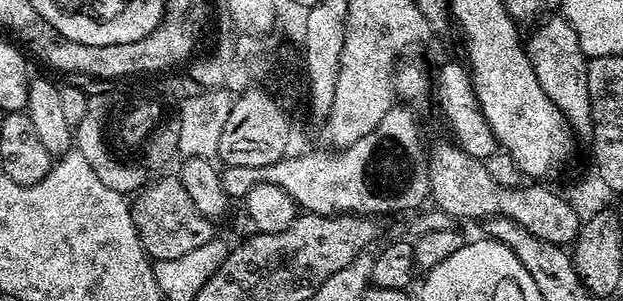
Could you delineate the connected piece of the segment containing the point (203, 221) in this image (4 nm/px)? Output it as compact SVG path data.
M179 176L164 177L161 181L153 180L135 198L132 205L132 218L140 236L140 246L153 262L162 259L179 259L189 251L202 247L202 243L214 240L213 222L203 217L194 207L194 199L186 195L186 187L182 187Z

